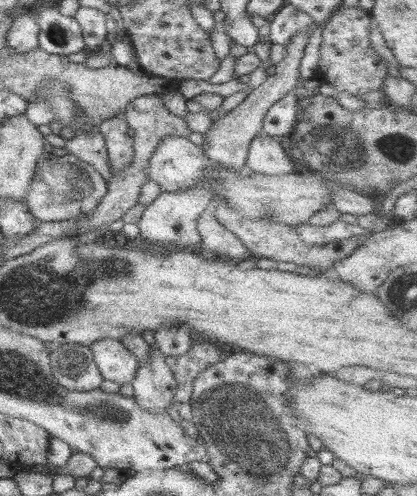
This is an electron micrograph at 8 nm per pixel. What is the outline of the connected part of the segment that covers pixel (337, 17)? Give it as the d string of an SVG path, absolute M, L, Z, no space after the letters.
M360 7L336 10L323 26L320 60L315 78L325 80L338 92L346 92L351 97L360 97L371 91L383 89L389 75L387 66L374 51L370 42L370 12Z

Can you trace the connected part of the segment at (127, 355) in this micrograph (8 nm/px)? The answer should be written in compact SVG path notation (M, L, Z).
M106 337L93 342L89 349L93 352L103 380L112 380L122 385L131 384L139 362L121 340Z

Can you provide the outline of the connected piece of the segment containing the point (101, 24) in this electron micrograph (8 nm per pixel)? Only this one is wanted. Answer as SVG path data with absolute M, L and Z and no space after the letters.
M82 6L76 11L74 18L82 30L84 52L92 55L100 51L99 46L105 42L107 36L106 21L108 16L96 8Z

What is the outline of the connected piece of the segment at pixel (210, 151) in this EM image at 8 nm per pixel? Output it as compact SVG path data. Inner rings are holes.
M300 30L296 32L292 38L290 38L290 44L286 45L287 50L286 57L282 58L280 62L274 66L274 74L266 79L266 84L259 85L258 88L254 88L248 93L247 99L245 99L237 108L234 108L231 112L227 113L223 117L213 121L213 125L205 133L205 143L201 146L203 153L213 162L217 162L222 168L231 168L231 170L241 170L244 164L247 164L247 154L249 153L249 146L252 140L257 135L262 133L263 126L262 121L268 113L271 106L281 100L288 92L294 90L295 84L298 82L300 76L300 60L302 60L304 54L304 48L308 44L310 35L308 30Z

